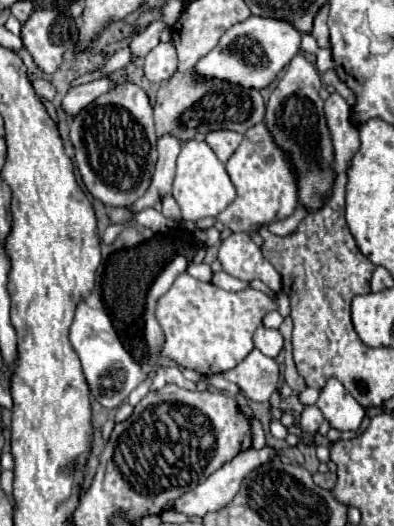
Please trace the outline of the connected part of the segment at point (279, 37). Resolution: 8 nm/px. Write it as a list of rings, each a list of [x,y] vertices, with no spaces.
[[[249,16],[245,22],[231,26],[219,40],[219,44],[203,56],[193,68],[199,76],[229,80],[245,88],[269,86],[279,70],[283,70],[301,48],[301,32],[287,20],[273,20],[263,16]]]

